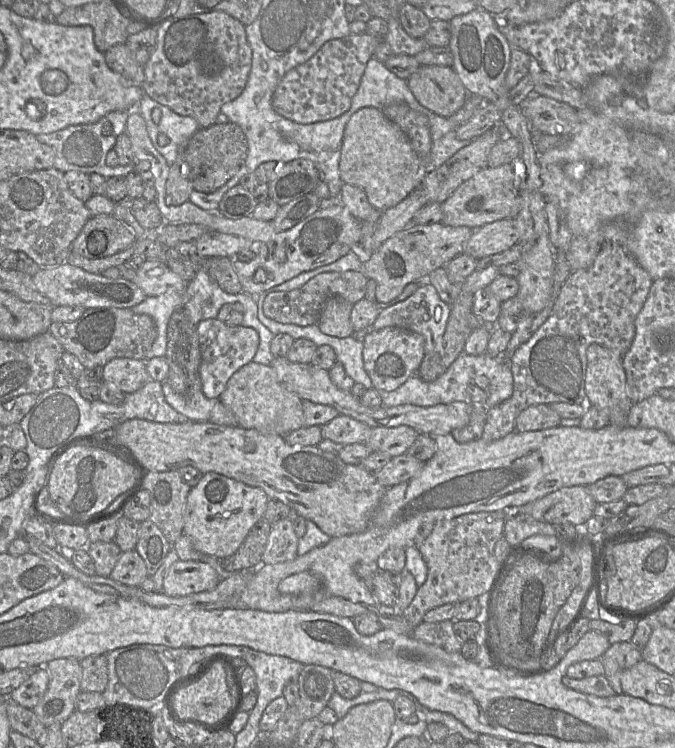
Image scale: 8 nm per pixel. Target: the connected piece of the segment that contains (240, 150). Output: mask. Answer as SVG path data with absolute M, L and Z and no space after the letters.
M215 123L198 130L185 145L185 162L192 189L213 194L224 186L243 166L247 157L247 139L235 123Z

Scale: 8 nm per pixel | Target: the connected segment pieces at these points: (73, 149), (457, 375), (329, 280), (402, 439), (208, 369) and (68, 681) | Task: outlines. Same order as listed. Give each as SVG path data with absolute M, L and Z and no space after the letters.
M114 111L93 124L73 125L52 133L35 136L39 142L54 148L54 167L61 172L79 171L87 175L97 173L106 179L114 176L126 177L134 170L134 166L109 167L106 164L106 155L114 148L117 136L126 131L128 115L128 111Z
M506 350L496 357L491 357L487 353L474 356L463 351L449 366L449 368L434 381L424 381L416 373L408 378L407 381L396 390L390 392L379 391L379 394L382 400L382 405L386 407L404 404L430 407L438 404L449 404L452 402L470 403L467 387L477 375L485 375L490 381L487 400L485 402L485 407L487 409L504 402L512 396L514 381L509 365L509 355L506 353Z
M361 271L321 273L294 290L268 293L263 302L263 312L265 316L279 323L298 326L314 325L317 324L328 298L340 296L352 305L365 298L367 280Z
M406 425L376 427L372 428L366 444L372 452L385 452L393 458L406 453L418 436L414 428Z
M202 319L196 326L201 364L199 374L203 394L209 399L219 399L230 377L242 366L253 361L259 347L259 335L251 327L229 326L215 319Z
M73 657L51 660L45 666L49 673L48 687L42 699L32 710L48 727L53 723L63 723L76 710L77 696L81 691L82 670L80 660Z

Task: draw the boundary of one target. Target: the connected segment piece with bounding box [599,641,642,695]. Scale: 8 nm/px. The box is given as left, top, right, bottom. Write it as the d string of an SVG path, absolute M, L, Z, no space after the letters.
M631 641L611 644L599 659L604 665L604 676L617 695L622 694L621 675L642 660L642 651Z

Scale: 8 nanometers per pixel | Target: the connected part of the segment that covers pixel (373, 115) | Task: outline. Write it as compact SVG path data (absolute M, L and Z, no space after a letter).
M374 107L357 110L343 133L339 172L343 183L359 187L381 213L397 205L419 187L429 168L413 149L407 135Z

